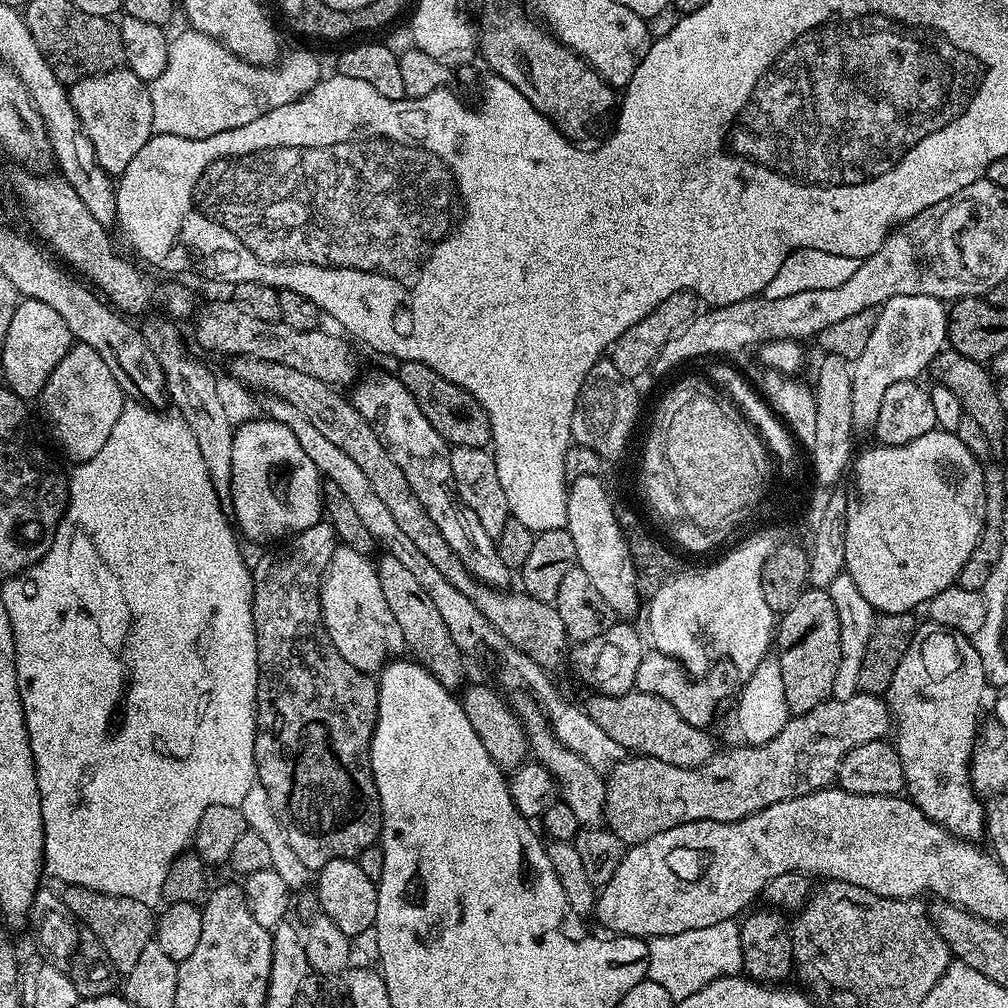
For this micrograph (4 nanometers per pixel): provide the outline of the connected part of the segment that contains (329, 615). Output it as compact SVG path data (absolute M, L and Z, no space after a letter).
M340 546L330 558L320 582L320 613L330 642L354 670L379 673L389 660L405 651L402 629L394 614L390 614L390 606L386 606L376 565L369 557L358 554L358 550Z

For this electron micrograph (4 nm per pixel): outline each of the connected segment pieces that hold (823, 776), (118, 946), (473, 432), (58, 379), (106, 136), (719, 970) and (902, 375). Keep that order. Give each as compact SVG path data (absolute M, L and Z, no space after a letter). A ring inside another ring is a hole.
M857 690L845 700L823 700L805 716L792 716L788 725L770 742L755 746L739 746L729 752L714 754L705 764L696 768L670 766L653 756L629 755L618 764L613 764L606 776L604 790L606 806L604 816L607 827L612 829L626 846L641 844L654 834L662 834L674 826L682 826L699 820L710 822L738 822L774 802L786 802L795 796L805 796L829 787L837 779L842 758L854 750L854 746L883 740L893 731L894 721L887 703L881 697L871 696Z
M77 884L67 885L63 889L62 897L75 919L84 928L88 927L85 928L87 935L98 938L98 942L106 950L117 973L126 974L129 972L134 966L134 962L138 962L142 950L146 950L146 946L153 943L156 930L153 905L143 904L134 898L122 898L114 894L90 890L86 886Z
M401 360L398 367L400 367L398 375L402 386L406 386L406 390L410 390L414 402L418 402L418 410L422 410L422 414L426 414L426 422L430 422L430 426L434 426L434 430L438 430L438 434L442 434L442 438L449 446L488 448L491 445L490 418L486 414L486 410L482 410L480 403L469 392L462 390L454 382L442 378L442 374L438 374L438 370L430 370L430 366L426 366L422 362Z
M75 343L50 374L40 395L53 438L75 463L84 463L106 446L126 398L110 366L93 347Z
M119 66L73 83L69 96L94 146L100 168L111 176L119 176L154 134L154 108L147 81L136 76L129 67Z
M736 920L702 926L698 930L686 930L682 934L653 936L648 940L647 979L663 986L674 1002L690 998L690 994L698 994L702 986L710 986L710 982L718 978L737 975L743 966L742 938Z
M902 294L890 298L876 312L874 334L866 342L862 354L851 365L853 429L875 429L882 397L890 386L907 380L919 381L920 375L932 367L932 359L945 351L948 339L948 308L945 301L926 294Z

